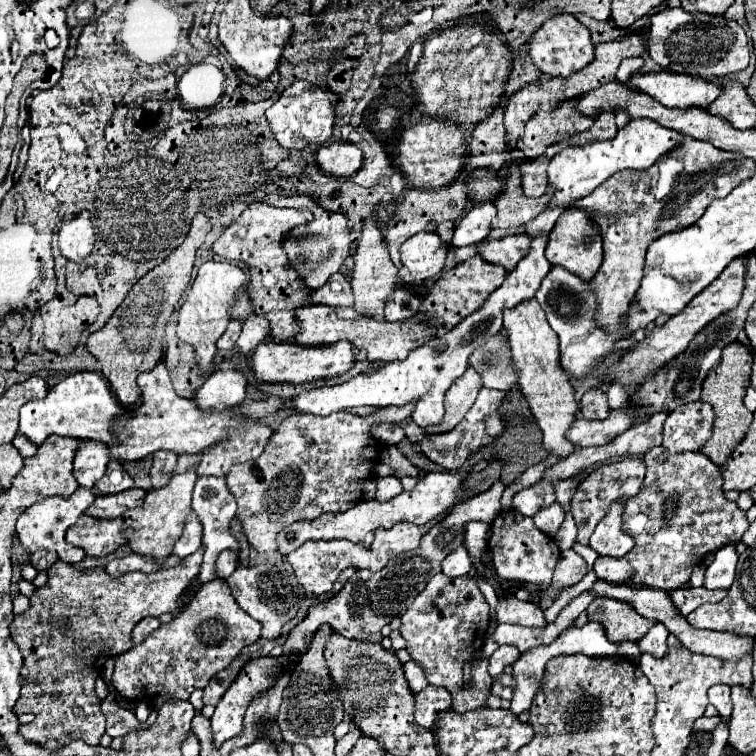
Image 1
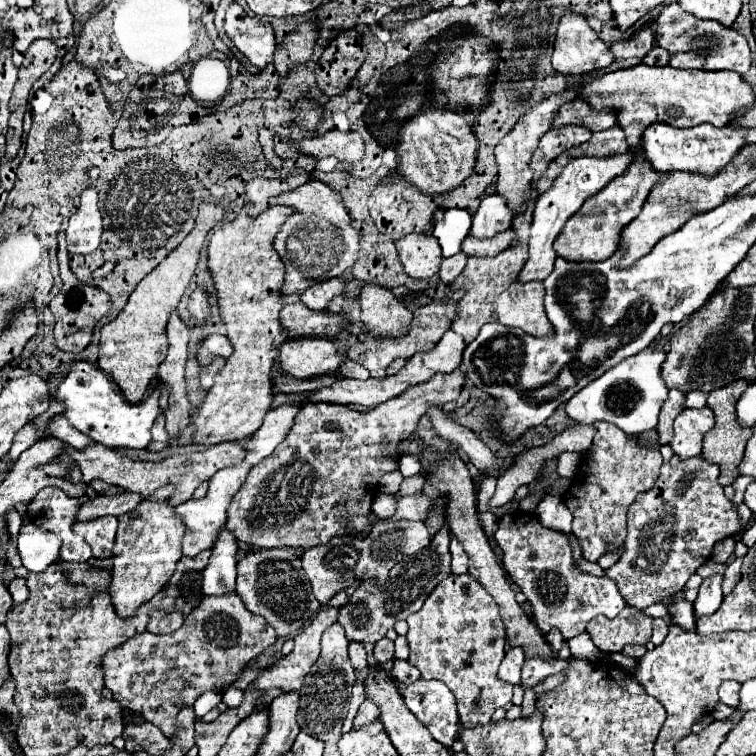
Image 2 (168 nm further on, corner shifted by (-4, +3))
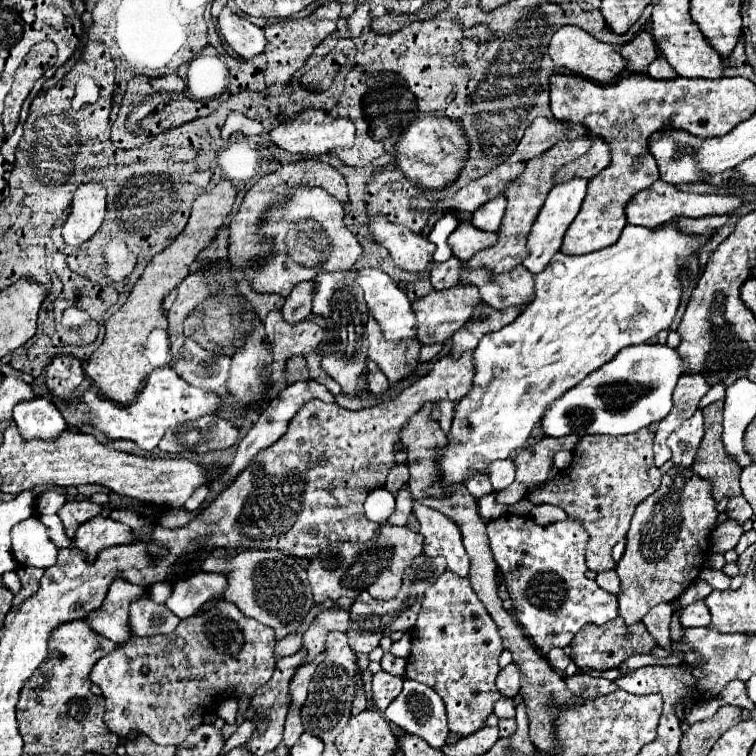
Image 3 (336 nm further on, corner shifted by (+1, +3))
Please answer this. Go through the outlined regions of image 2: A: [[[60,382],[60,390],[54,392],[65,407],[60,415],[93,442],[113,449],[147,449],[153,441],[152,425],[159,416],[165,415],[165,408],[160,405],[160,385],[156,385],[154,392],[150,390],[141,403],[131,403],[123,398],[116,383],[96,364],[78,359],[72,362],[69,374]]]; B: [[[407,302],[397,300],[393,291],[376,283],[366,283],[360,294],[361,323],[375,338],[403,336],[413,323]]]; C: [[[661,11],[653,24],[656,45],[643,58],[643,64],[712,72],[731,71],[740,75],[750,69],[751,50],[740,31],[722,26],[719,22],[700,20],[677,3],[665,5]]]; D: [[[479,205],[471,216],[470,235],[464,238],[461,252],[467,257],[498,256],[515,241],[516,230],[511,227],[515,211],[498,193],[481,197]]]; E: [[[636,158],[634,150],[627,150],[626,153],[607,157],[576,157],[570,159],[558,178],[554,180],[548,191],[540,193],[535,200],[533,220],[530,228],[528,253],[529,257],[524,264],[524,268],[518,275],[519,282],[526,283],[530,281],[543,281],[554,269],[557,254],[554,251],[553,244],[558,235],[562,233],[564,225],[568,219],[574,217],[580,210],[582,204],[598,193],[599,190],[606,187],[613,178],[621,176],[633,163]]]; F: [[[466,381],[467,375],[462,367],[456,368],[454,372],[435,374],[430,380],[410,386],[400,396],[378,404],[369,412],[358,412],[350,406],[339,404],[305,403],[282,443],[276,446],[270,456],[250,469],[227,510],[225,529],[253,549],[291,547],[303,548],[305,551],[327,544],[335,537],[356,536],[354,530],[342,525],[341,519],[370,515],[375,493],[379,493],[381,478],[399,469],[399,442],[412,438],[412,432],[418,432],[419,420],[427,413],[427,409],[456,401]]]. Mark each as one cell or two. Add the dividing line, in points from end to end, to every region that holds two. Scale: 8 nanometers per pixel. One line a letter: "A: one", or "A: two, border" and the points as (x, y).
A: one
B: one
C: two, border (656, 43), (666, 51), (668, 64)
D: two, border (511, 228), (491, 237), (478, 238), (470, 235)
E: one
F: one

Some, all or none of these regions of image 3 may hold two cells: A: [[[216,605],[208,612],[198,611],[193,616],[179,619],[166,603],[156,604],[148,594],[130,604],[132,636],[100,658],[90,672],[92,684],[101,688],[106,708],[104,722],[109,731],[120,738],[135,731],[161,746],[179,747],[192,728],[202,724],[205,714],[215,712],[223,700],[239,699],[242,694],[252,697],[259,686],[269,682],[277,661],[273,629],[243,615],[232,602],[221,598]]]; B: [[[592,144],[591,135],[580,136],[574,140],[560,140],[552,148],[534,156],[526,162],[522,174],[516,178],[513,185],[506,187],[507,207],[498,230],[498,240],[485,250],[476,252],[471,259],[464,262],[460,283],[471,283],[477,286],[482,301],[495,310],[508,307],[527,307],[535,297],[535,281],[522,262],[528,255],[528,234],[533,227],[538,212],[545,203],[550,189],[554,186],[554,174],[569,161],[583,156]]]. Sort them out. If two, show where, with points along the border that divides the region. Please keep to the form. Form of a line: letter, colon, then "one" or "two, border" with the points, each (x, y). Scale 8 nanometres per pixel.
A: two, border (180, 619), (171, 634), (132, 635)
B: two, border (463, 265), (466, 269), (483, 267), (494, 273), (507, 272), (516, 265), (521, 265)

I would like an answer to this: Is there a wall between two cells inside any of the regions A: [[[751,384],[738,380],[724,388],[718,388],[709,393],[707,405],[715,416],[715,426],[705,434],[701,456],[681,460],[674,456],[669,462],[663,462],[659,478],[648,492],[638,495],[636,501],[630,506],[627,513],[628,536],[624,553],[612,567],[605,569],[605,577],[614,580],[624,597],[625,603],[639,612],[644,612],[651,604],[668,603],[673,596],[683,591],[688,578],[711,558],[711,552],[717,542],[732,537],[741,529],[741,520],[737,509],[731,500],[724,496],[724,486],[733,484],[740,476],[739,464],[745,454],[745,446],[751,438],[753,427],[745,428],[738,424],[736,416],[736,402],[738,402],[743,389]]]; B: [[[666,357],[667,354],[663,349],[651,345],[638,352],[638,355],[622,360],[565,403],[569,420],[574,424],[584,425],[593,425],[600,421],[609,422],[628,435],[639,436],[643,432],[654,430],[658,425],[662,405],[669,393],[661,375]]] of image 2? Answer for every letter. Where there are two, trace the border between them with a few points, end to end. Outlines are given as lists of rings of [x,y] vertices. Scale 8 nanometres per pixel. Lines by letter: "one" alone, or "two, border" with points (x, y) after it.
A: two, border (700, 457), (715, 463), (719, 467), (717, 481), (723, 486)
B: one

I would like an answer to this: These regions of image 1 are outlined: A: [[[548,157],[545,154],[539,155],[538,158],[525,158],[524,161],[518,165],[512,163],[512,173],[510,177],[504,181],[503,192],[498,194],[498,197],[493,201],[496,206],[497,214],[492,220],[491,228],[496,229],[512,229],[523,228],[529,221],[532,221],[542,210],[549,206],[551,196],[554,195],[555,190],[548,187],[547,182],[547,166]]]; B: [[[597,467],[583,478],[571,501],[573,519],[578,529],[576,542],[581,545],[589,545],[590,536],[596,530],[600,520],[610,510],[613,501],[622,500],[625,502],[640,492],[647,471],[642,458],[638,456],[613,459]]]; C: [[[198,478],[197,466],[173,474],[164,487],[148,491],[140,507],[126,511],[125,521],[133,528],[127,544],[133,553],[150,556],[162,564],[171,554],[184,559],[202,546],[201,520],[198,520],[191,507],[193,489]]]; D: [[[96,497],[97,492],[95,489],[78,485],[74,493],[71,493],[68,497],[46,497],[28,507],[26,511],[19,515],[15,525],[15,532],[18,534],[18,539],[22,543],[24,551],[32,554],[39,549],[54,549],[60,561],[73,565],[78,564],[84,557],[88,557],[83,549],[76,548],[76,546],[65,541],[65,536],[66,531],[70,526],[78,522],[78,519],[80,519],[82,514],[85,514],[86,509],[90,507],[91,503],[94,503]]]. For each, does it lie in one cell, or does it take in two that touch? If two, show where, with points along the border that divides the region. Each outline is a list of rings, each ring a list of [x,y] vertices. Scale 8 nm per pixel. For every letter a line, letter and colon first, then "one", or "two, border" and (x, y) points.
A: two, border (518, 169), (521, 189), (528, 196), (540, 196), (548, 187)
B: one
C: two, border (192, 511), (184, 523), (181, 534), (173, 543), (171, 553)
D: one

